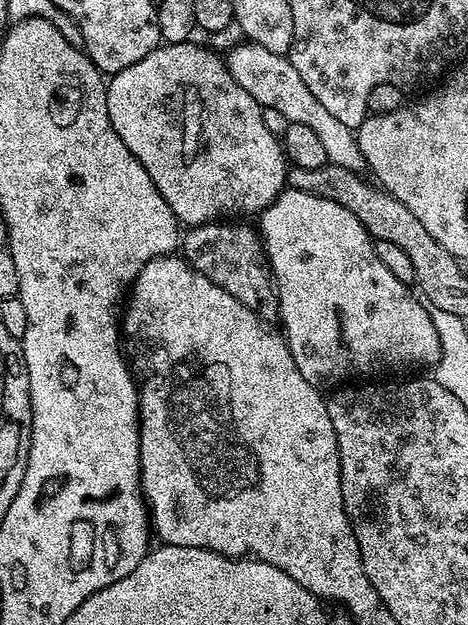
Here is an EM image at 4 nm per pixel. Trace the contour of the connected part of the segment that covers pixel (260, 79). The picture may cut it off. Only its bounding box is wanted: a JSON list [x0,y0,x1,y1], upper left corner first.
[225,42,367,173]

